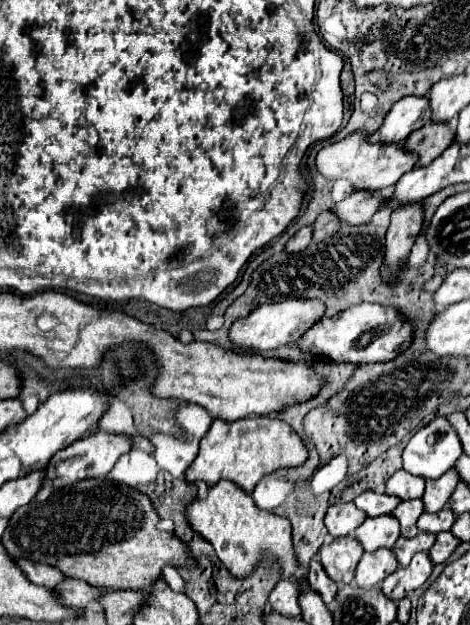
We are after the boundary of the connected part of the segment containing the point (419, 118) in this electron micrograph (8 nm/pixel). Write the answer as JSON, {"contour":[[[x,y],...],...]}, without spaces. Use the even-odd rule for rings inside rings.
{"contour":[[[405,96],[393,104],[389,114],[385,116],[383,126],[379,128],[381,142],[401,142],[411,132],[419,130],[431,122],[429,98],[427,96]]]}

